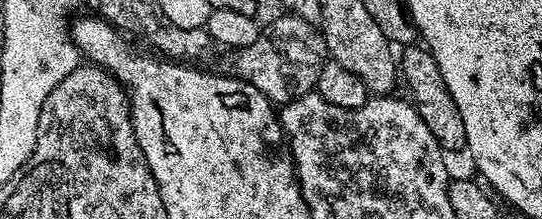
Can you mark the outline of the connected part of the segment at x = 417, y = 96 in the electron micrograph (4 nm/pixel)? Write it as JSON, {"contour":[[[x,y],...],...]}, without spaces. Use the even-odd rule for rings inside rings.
{"contour":[[[405,45],[399,51],[399,75],[409,86],[408,98],[413,108],[423,117],[423,125],[431,129],[431,137],[446,153],[466,150],[467,129],[463,129],[463,116],[459,114],[459,105],[455,105],[455,97],[451,97],[451,89],[447,89],[447,81],[443,81],[443,73],[439,73],[439,65],[435,65],[435,57],[424,45]]]}

